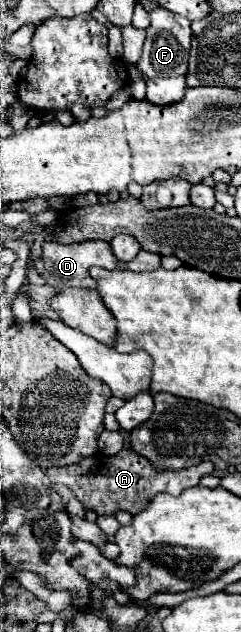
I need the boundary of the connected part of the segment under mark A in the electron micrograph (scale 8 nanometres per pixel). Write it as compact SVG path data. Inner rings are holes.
M121 449L117 455L111 457L97 453L73 465L51 467L47 469L47 477L51 479L51 483L61 483L71 487L71 491L83 503L83 507L95 511L97 515L115 515L117 511L129 511L131 515L137 515L147 507L147 503L157 493L179 495L183 489L199 485L199 479L207 473L213 473L213 469L215 469L213 463L201 463L177 473L175 471L157 473L155 467L147 459L137 455L133 449Z

